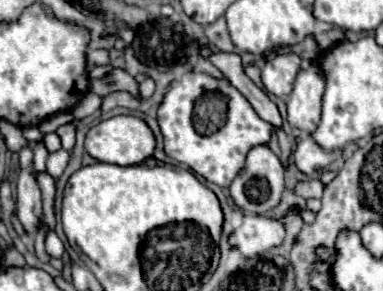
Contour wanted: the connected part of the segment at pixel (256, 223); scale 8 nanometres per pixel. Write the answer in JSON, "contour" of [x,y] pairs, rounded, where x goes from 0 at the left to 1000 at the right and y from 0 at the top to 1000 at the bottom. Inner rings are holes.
{"contour":[[[642,739],[632,780],[601,808],[601,842],[627,856],[627,869],[663,883],[710,849],[736,842],[747,814],[747,780],[731,753],[695,739]]]}

